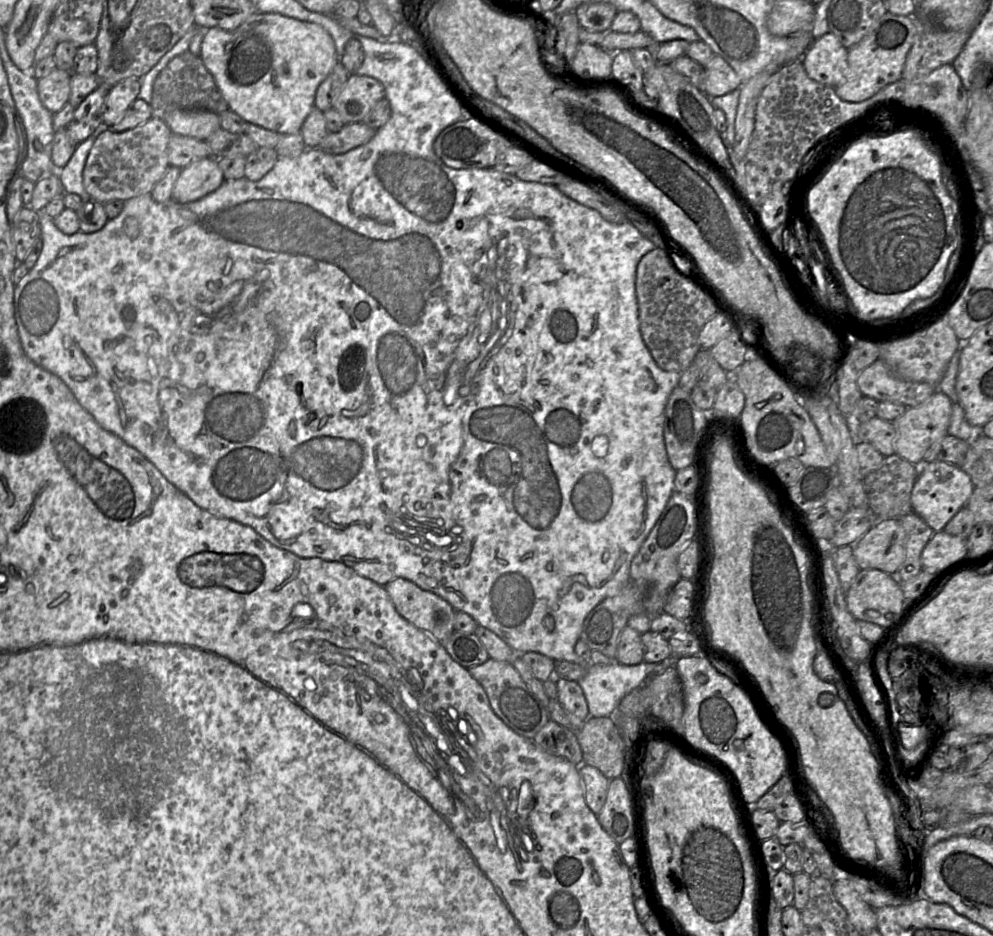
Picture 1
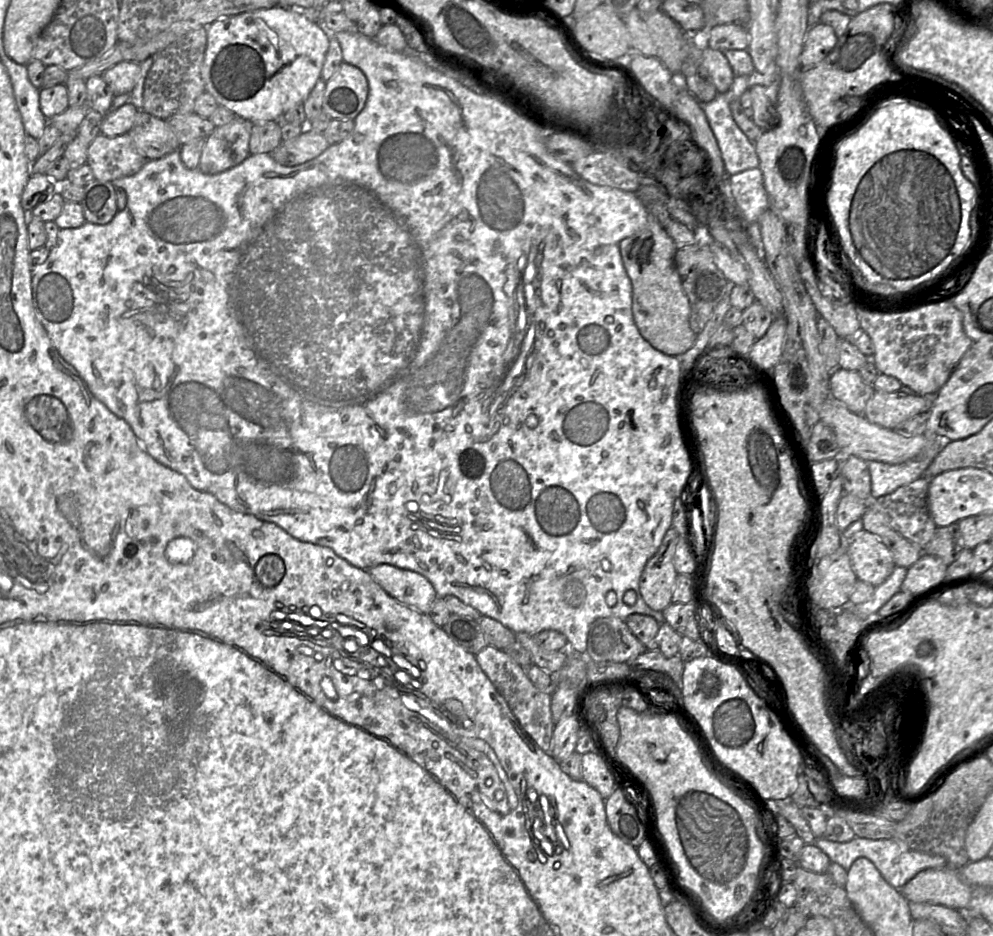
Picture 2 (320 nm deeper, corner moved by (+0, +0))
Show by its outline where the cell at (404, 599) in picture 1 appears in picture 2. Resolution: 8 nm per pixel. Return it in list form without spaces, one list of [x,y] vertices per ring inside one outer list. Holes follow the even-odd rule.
[[[378,564],[365,570],[389,596],[421,613],[428,613],[438,598],[433,585],[413,570],[391,564]]]

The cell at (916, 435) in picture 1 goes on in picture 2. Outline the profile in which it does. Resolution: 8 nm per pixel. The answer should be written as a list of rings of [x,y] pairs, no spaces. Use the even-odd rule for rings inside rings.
[[[874,391],[863,411],[871,423],[888,429],[895,429],[905,420],[920,413],[928,413],[934,396]]]

